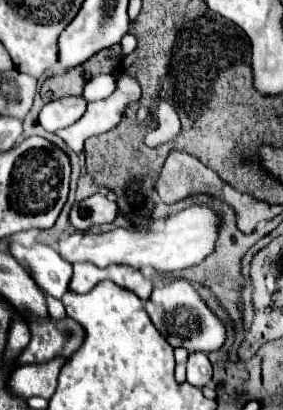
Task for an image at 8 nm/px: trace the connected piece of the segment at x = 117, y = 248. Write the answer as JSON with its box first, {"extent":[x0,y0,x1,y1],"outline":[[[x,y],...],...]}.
{"extent":[57,203,221,273],"outline":[[[193,203],[187,209],[167,217],[157,229],[147,229],[147,231],[113,229],[109,233],[97,233],[97,235],[87,233],[87,231],[83,233],[75,231],[59,239],[57,251],[71,263],[91,261],[97,267],[123,263],[137,269],[153,267],[159,273],[181,271],[205,261],[215,251],[219,227],[221,227],[221,217],[215,209],[209,207],[209,203]]]}

